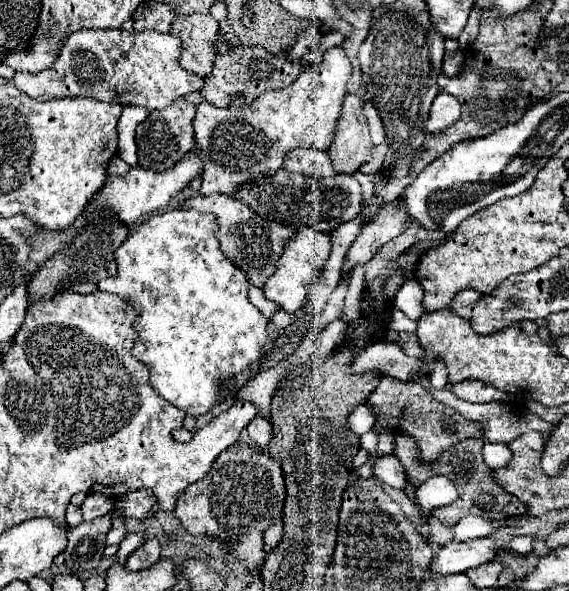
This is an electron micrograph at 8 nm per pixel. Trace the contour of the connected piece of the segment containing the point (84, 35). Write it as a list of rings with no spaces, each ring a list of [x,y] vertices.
[[[80,30],[66,38],[56,62],[38,74],[16,74],[16,86],[34,100],[92,96],[104,102],[138,104],[150,110],[170,106],[176,98],[202,88],[202,78],[178,66],[182,42],[178,36],[154,30]]]

